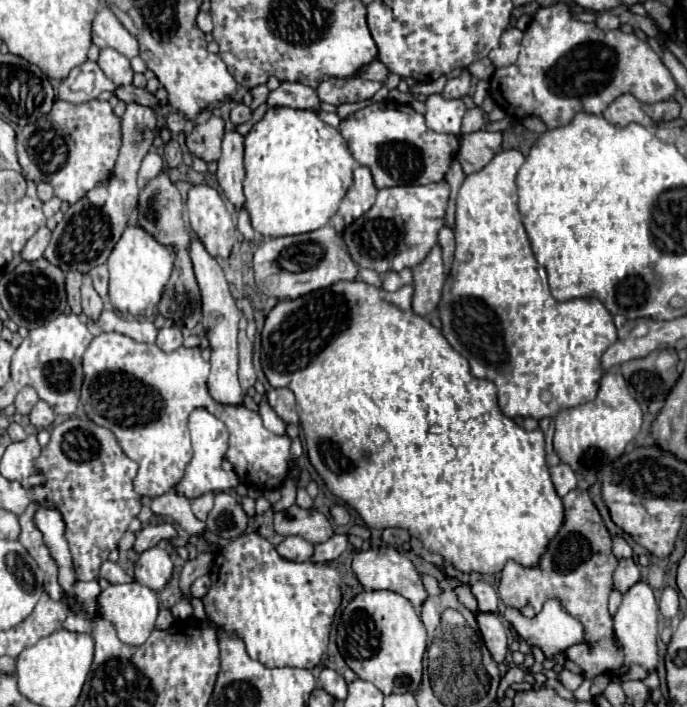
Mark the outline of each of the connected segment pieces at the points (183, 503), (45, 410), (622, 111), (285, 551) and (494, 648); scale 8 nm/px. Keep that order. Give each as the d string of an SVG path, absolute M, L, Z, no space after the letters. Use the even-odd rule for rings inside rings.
M176 488L168 490L166 494L158 496L152 506L154 514L160 514L160 516L170 516L178 526L182 526L190 536L202 536L202 532L206 530L206 522L204 520L198 520L194 514L192 514L192 508L190 508L190 500L182 494L178 494Z
M38 402L32 412L30 412L30 422L36 426L36 428L50 428L52 422L54 422L54 410L46 404L46 402Z
M622 94L618 96L602 114L604 118L608 118L608 122L612 122L614 126L628 126L632 122L642 124L646 128L654 126L654 120L650 116L644 114L640 102L632 96L632 94Z
M288 536L284 538L284 542L276 548L280 556L288 558L288 560L294 560L294 562L304 562L304 560L310 560L312 554L314 554L314 544L300 538L300 536Z
M478 614L478 628L482 634L482 640L486 648L490 650L494 662L504 662L506 652L508 652L508 634L504 624L498 620L496 614Z

